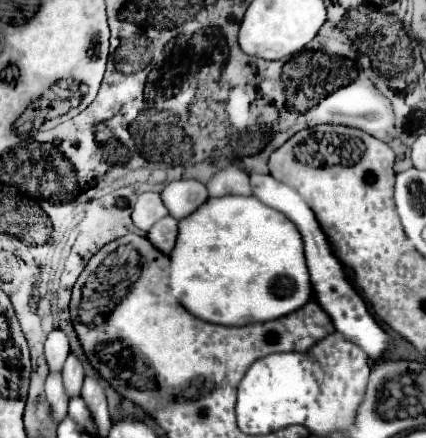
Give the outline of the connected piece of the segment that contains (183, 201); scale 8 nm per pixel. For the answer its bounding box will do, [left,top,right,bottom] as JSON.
[161,179,209,219]

